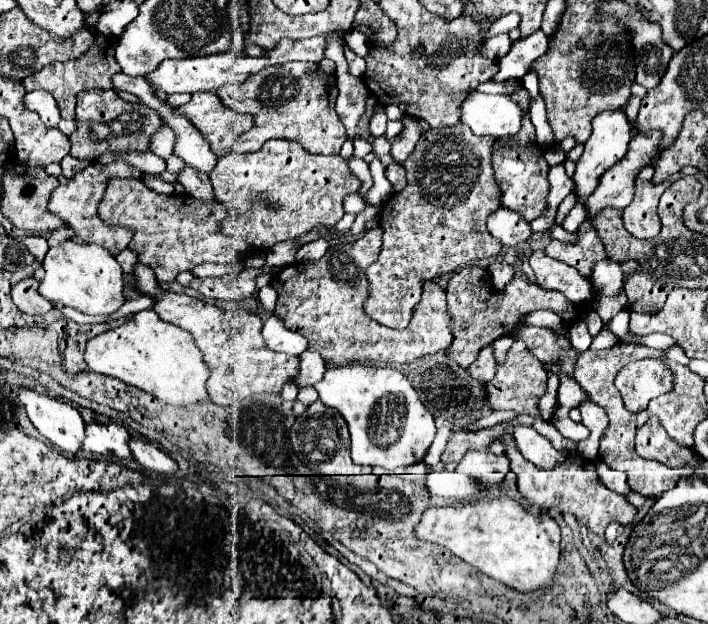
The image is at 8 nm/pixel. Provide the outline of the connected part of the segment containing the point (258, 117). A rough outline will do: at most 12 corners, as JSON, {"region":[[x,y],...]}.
{"region":[[288,62],[226,84],[228,108],[254,116],[236,154],[272,138],[340,154],[336,76]]}

